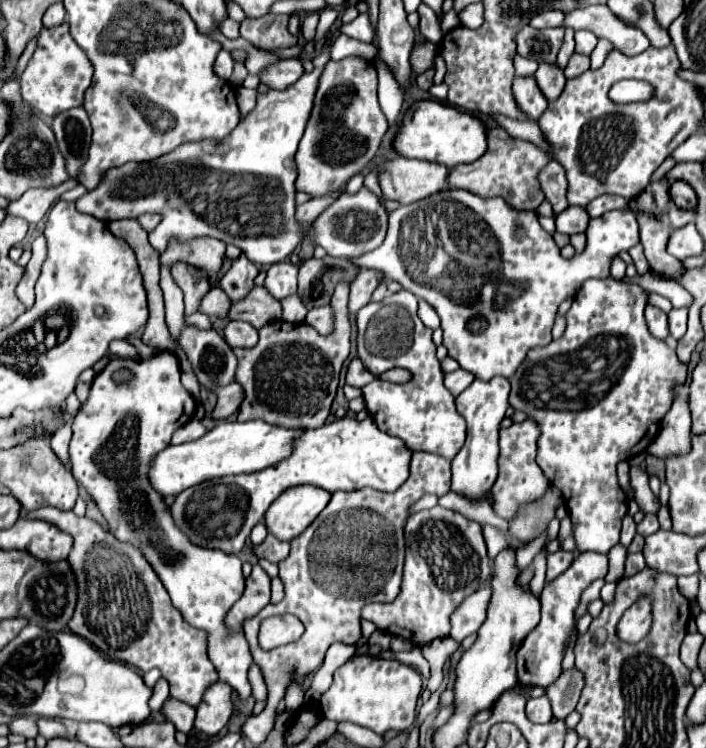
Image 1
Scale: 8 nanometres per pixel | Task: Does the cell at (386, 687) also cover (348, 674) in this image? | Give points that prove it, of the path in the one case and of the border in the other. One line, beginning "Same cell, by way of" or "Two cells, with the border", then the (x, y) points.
Same cell, by way of (367, 691)

